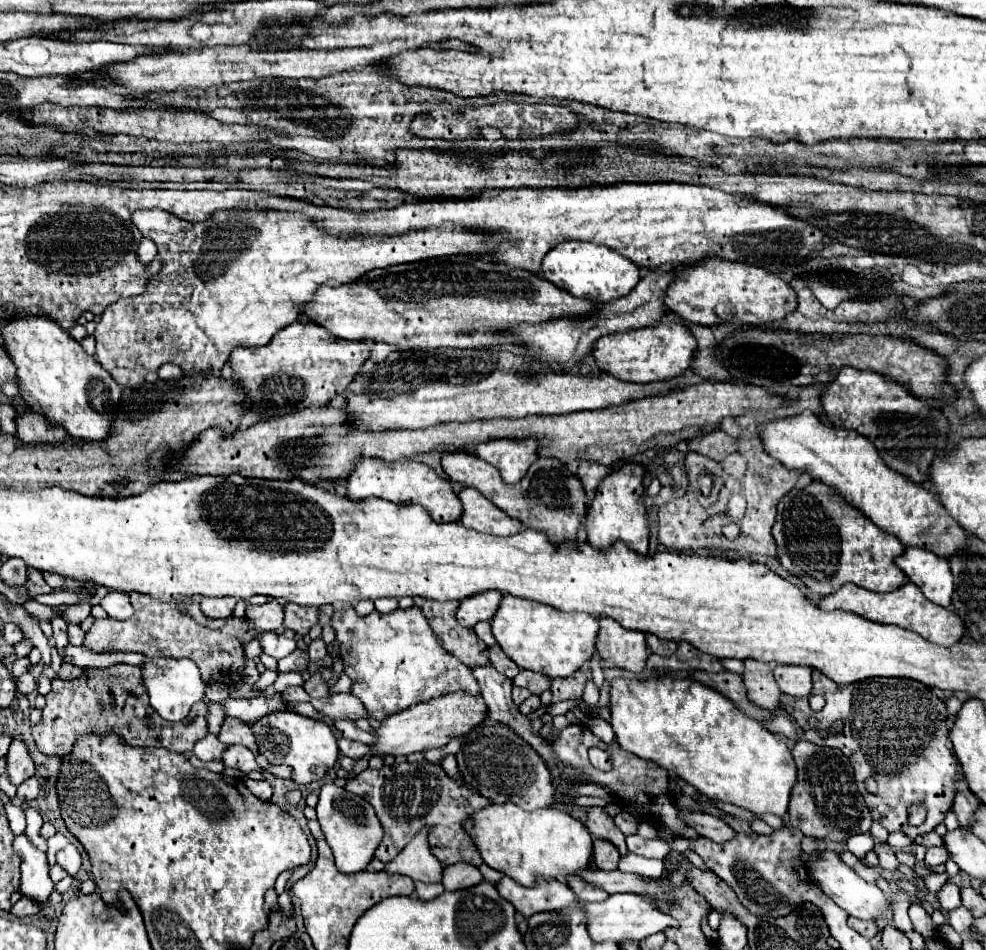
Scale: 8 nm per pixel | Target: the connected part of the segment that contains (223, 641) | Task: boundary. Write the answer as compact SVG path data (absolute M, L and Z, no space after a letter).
M140 593L130 595L130 603L134 607L134 615L126 621L114 621L114 619L96 619L92 629L86 633L84 645L92 651L134 651L142 653L144 657L174 657L174 659L192 659L198 669L204 683L238 683L242 681L242 673L246 667L244 657L244 643L258 639L260 629L248 619L248 617L232 617L228 623L220 629L208 629L198 625L194 619L184 615L178 609L178 601L160 603L156 599L150 599Z

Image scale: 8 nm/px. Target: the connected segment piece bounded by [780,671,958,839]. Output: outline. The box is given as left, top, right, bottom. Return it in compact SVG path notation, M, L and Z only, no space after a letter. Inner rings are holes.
M814 671L812 677L812 695L822 695L826 705L822 711L812 711L808 705L808 697L792 697L782 695L782 709L798 723L804 731L804 737L818 745L828 745L840 749L854 767L854 779L864 795L870 815L876 823L892 831L902 831L908 837L916 837L922 833L930 833L938 823L944 821L944 815L952 807L956 795L956 759L948 747L948 713L946 705L932 693L930 687L912 681L912 679L888 679L874 677L866 681L856 681L850 685L838 685L820 671ZM814 717L818 721L816 729L808 725L808 719ZM834 721L842 721L844 729L838 735L828 735L822 739L818 735L820 729L830 731ZM872 737L878 739L872 745ZM886 775L894 779L888 787L878 785L878 793L870 795L864 787L868 777ZM914 801L922 801L928 809L926 823L920 827L912 827L908 823L908 807Z

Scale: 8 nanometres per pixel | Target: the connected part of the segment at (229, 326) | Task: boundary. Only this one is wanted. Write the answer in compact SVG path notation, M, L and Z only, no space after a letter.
M140 209L132 215L140 233L156 243L158 253L164 259L164 267L158 275L148 279L142 295L110 303L96 325L96 359L120 385L138 387L144 383L146 369L158 371L164 363L176 363L184 373L204 371L218 375L234 347L262 347L280 329L298 321L306 303L312 301L316 289L322 285L340 287L344 283L354 283L372 269L444 255L488 255L496 251L496 243L500 241L496 237L490 241L486 231L458 223L424 227L422 231L406 231L394 237L352 235L346 239L328 235L304 213L272 209L254 209L254 213L262 213L260 223L236 223L232 219L218 221L216 217L208 217L204 223L188 223L160 209Z

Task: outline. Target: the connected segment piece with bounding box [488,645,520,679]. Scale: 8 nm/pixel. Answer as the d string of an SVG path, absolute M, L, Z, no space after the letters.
M492 645L492 647L488 649L488 657L490 657L490 663L492 663L502 675L506 675L508 679L514 679L516 673L520 671L518 665L500 649L500 645Z

